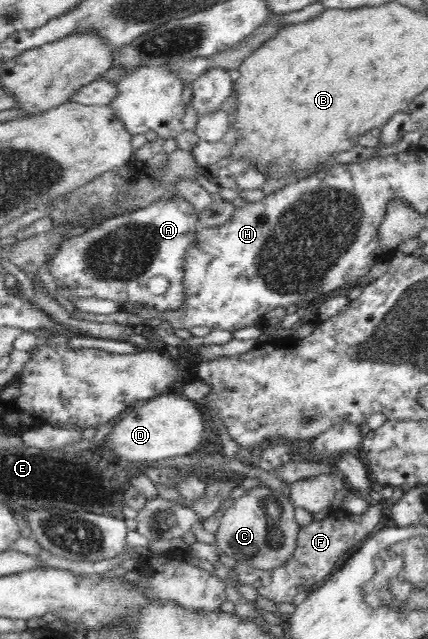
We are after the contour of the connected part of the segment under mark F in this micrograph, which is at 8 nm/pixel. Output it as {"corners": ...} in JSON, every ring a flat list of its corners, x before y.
{"corners":[[377,504,369,505,362,515,353,514,343,508,332,509,323,520,313,519,308,525,301,527,297,534,297,546,291,558,275,570,259,570,251,568,248,563,237,563,234,566,239,582,249,584,258,594,274,601,292,602,294,596,305,588,314,588,322,584,331,572,337,569,339,558,353,545,365,540,383,520,383,510]]}

